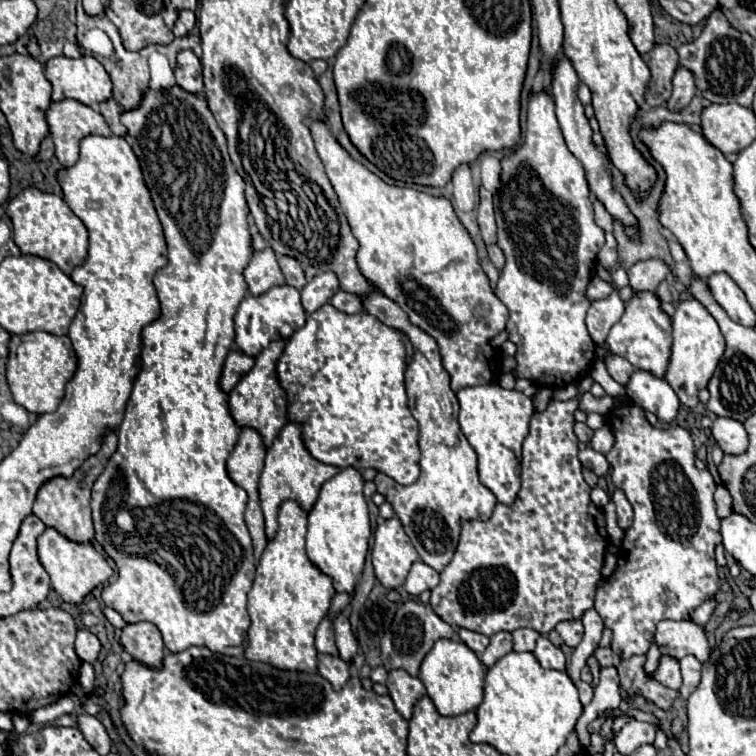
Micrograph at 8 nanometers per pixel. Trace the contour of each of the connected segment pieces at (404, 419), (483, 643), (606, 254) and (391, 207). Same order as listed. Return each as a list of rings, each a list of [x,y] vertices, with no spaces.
[[[332,304],[308,314],[304,328],[290,336],[276,362],[276,376],[288,396],[288,422],[302,426],[302,442],[316,460],[338,468],[374,468],[404,486],[416,482],[420,476],[420,448],[418,422],[410,414],[404,388],[404,370],[410,358],[406,342],[408,338],[402,332],[384,326],[376,316],[366,312],[350,316]]]
[[[458,628],[458,638],[460,638],[470,650],[474,650],[476,654],[484,652],[484,648],[488,646],[488,636],[478,634],[478,632],[472,632],[472,630],[466,630],[466,628]]]
[[[606,234],[606,244],[604,248],[598,252],[598,262],[606,268],[606,270],[614,270],[616,262],[618,262],[618,250],[616,250],[616,238],[612,234]]]
[[[308,120],[308,124],[318,156],[326,166],[326,174],[350,222],[352,234],[360,242],[356,260],[362,274],[370,284],[374,284],[380,292],[392,298],[408,314],[414,326],[420,326],[426,334],[430,334],[438,342],[442,354],[442,366],[450,374],[450,388],[454,392],[466,386],[494,384],[498,380],[498,372],[500,372],[498,360],[502,360],[502,354],[498,354],[498,350],[492,348],[490,340],[506,328],[508,308],[492,292],[488,276],[484,276],[484,270],[478,262],[476,246],[470,234],[466,232],[466,228],[462,226],[462,222],[458,220],[458,216],[454,214],[450,200],[432,198],[414,188],[400,188],[400,186],[386,184],[368,168],[364,168],[362,164],[358,164],[348,156],[348,152],[334,140],[328,124],[318,120]]]

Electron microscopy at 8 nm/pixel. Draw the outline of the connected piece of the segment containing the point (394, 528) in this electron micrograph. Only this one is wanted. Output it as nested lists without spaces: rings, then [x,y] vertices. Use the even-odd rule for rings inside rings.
[[[396,516],[378,524],[374,532],[372,564],[376,578],[384,588],[392,590],[402,586],[416,560],[418,552]]]

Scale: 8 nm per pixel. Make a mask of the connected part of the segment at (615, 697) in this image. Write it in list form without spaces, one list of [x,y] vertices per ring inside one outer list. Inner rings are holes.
[[[602,668],[600,670],[600,682],[594,688],[594,698],[592,702],[584,708],[584,714],[580,716],[578,724],[576,724],[576,734],[580,738],[582,748],[588,750],[590,744],[590,734],[586,730],[588,722],[592,722],[600,712],[610,710],[610,708],[618,708],[622,702],[620,696],[620,688],[618,688],[618,674],[616,668]]]

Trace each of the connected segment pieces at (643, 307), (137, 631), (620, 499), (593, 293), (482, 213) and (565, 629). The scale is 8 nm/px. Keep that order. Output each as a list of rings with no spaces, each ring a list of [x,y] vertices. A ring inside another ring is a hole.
[[[640,292],[640,296],[632,298],[634,302],[626,302],[626,310],[622,318],[612,326],[606,346],[610,354],[626,358],[632,366],[648,370],[656,376],[664,376],[668,358],[670,358],[670,344],[672,344],[672,324],[670,316],[662,310],[660,298],[654,292]]]
[[[136,622],[128,624],[122,630],[122,646],[124,650],[142,664],[148,664],[148,668],[160,668],[160,660],[164,660],[164,640],[154,624],[148,622]]]
[[[616,490],[616,492],[612,494],[612,502],[616,504],[620,528],[630,528],[630,526],[632,526],[632,504],[628,504],[628,498],[624,496],[624,492]]]
[[[594,276],[594,278],[590,280],[590,286],[588,286],[588,290],[586,290],[586,296],[588,296],[590,300],[598,300],[598,298],[606,298],[610,292],[612,292],[612,284],[610,284],[610,282],[604,282],[604,280],[598,278],[598,276]]]
[[[480,188],[480,206],[478,206],[478,224],[482,230],[482,238],[488,244],[496,242],[496,220],[494,220],[494,208],[492,208],[492,194],[484,188]]]
[[[566,620],[566,622],[560,622],[556,626],[556,632],[562,636],[562,640],[570,646],[570,648],[576,648],[582,640],[582,622],[580,620]]]

